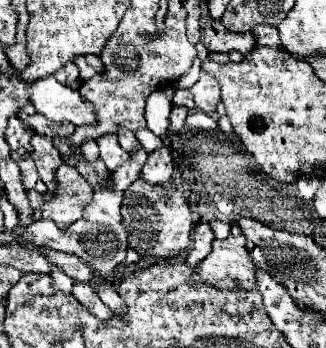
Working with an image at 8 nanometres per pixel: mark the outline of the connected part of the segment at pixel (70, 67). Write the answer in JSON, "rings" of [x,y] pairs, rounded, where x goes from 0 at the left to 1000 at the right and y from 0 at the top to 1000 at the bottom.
{"rings":[[[218,178],[218,184],[199,184],[199,190],[169,213],[169,224],[175,224],[181,236],[236,236],[236,230],[242,230],[242,201],[236,201],[236,190]]]}

